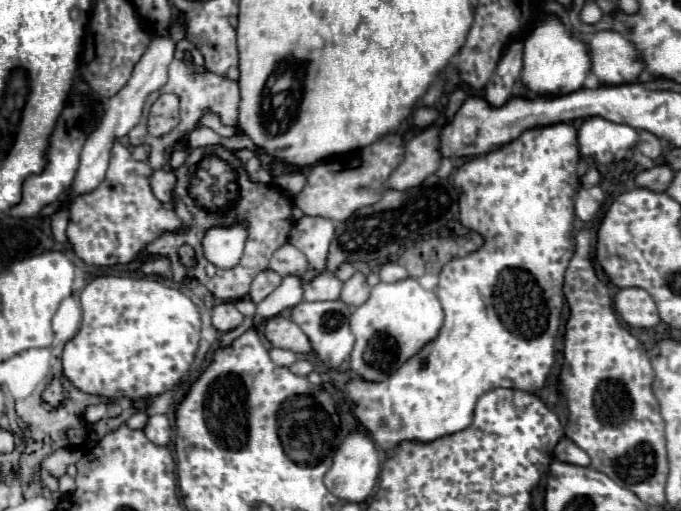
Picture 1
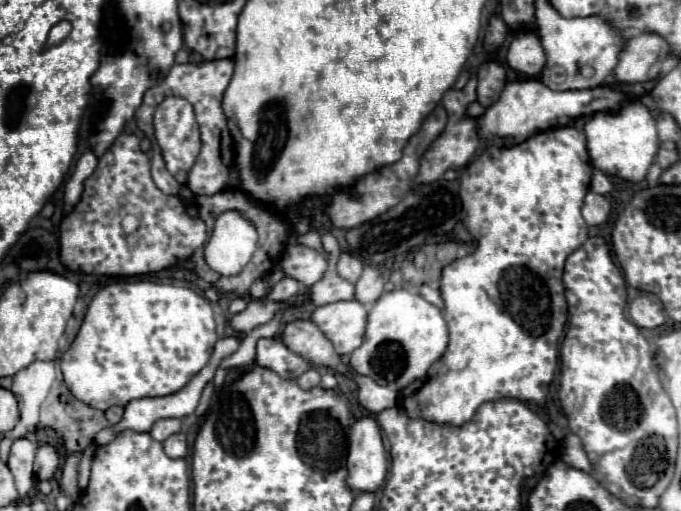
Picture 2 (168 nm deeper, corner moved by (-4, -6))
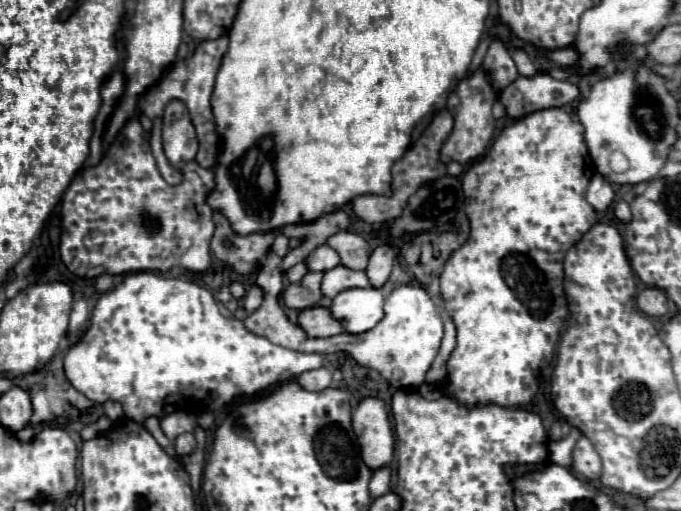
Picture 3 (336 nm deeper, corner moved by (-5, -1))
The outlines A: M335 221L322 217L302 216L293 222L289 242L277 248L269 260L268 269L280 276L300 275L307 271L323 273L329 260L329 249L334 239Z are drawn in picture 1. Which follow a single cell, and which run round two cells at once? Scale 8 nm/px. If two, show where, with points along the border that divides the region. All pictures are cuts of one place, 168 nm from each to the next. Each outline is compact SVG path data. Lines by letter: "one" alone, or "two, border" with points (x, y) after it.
A: two, border (289, 240), (305, 258), (307, 270)

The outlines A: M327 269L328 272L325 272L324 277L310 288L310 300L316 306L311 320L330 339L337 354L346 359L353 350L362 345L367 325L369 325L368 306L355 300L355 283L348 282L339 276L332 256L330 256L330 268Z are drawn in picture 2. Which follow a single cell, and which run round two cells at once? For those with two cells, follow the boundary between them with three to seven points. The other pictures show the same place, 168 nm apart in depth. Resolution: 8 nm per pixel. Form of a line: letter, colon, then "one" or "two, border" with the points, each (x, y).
A: two, border (354, 299), (334, 301), (316, 307)

